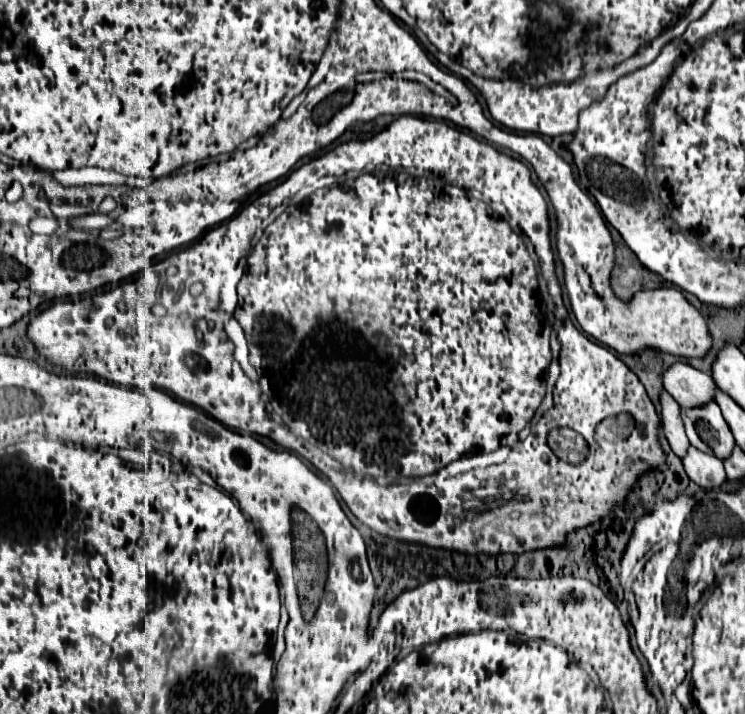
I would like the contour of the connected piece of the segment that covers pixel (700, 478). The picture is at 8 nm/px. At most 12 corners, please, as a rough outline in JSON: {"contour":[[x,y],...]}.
{"contour":[[688,447],[682,457],[686,475],[702,489],[726,481],[718,457]]}

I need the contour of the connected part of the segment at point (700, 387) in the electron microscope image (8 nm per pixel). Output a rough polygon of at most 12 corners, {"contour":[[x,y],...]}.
{"contour":[[688,363],[664,371],[664,389],[682,405],[714,399],[710,375]]}

